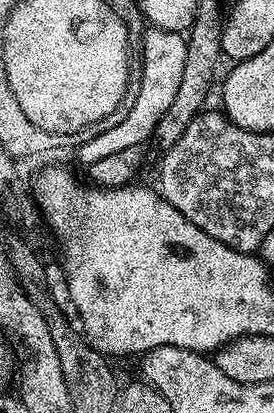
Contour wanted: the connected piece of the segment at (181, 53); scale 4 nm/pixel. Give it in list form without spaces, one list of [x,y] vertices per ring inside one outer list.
[[[146,27],[145,49],[141,52],[141,93],[137,101],[129,108],[129,113],[122,120],[118,119],[99,138],[91,138],[90,144],[84,145],[86,161],[107,158],[107,154],[116,154],[126,146],[144,145],[145,139],[154,135],[159,118],[175,102],[175,92],[183,79],[183,64],[187,62],[187,40],[182,33]]]

